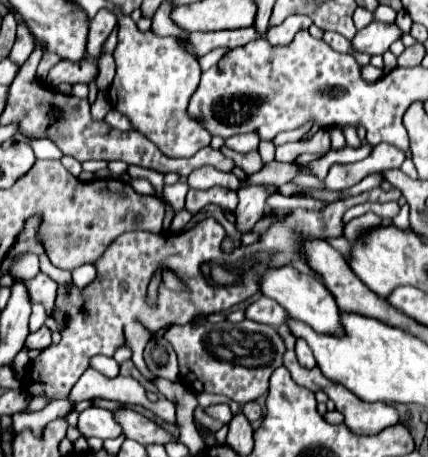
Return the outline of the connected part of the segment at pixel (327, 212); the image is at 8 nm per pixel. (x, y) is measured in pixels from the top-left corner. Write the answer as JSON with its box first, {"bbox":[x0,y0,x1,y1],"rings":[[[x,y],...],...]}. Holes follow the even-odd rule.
{"bbox":[22,189,402,401],"rings":[[[372,189],[350,199],[328,203],[324,211],[294,209],[292,223],[272,223],[258,243],[250,247],[240,247],[230,255],[222,253],[220,249],[226,233],[224,227],[214,217],[202,219],[194,229],[188,229],[180,235],[172,233],[154,235],[148,231],[122,233],[106,247],[106,251],[94,263],[96,277],[92,283],[88,283],[86,287],[76,287],[74,283],[58,285],[58,297],[52,317],[60,325],[62,339],[60,343],[42,349],[40,355],[30,361],[28,371],[22,377],[22,389],[32,397],[42,395],[48,401],[68,397],[80,375],[90,367],[90,359],[94,355],[114,357],[116,349],[126,345],[124,339],[126,321],[136,319],[150,331],[150,335],[154,335],[160,329],[190,323],[192,317],[196,317],[198,313],[208,315],[228,311],[234,305],[252,297],[256,291],[260,291],[258,277],[264,273],[264,269],[282,267],[290,261],[304,261],[296,251],[296,243],[300,243],[298,239],[304,239],[304,235],[292,235],[292,227],[300,227],[300,231],[308,231],[308,235],[316,235],[318,239],[340,237],[344,229],[342,215],[350,207],[366,201],[380,203],[398,201],[400,195],[402,193],[398,189],[392,191]],[[216,261],[220,261],[218,275]],[[156,269],[160,271],[170,269],[184,283],[186,289],[172,291],[164,287],[164,283],[160,283],[158,303],[152,307],[148,301],[148,283]]]}

